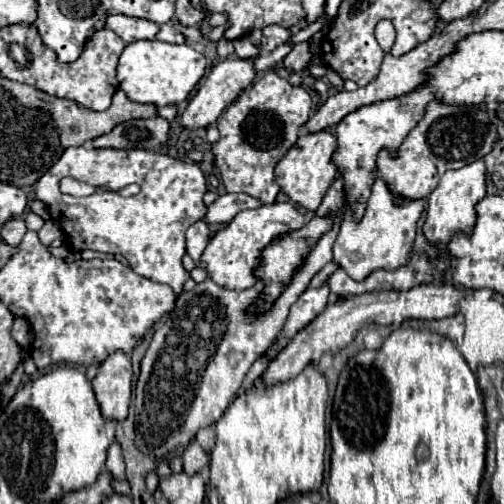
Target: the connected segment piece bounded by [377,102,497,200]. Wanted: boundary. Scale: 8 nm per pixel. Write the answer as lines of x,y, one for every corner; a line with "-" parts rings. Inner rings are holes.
431,102
423,120
409,132
397,150
397,156
389,156
387,150
379,154
379,176
395,196
401,196
403,200
421,200
437,188
447,170
457,170
481,160
491,152
495,142
497,128
479,106
447,106
441,102

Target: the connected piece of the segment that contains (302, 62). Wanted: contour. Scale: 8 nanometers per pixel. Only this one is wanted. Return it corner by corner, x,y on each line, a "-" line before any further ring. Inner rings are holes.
301,42
301,44
295,44
293,50
283,58
283,64
291,72
301,72
309,64
309,60
311,60
309,44
307,42

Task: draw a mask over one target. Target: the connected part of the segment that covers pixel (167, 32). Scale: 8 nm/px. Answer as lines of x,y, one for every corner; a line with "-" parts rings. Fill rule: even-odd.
171,24
169,26
161,26
155,38
163,40
163,42
171,42
171,44
183,44
185,42
185,36
181,32
177,32

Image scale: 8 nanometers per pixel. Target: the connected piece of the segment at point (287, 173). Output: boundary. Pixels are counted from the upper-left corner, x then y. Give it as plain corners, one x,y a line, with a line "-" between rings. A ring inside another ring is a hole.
315,132
315,134
301,134
297,144
285,154
285,158
281,158
275,166
275,176
277,176
277,184
281,186
281,190
289,196
291,202
315,212
325,196
325,192
329,190
329,186
335,180
337,168
331,162
331,156
335,152
337,140
331,132

